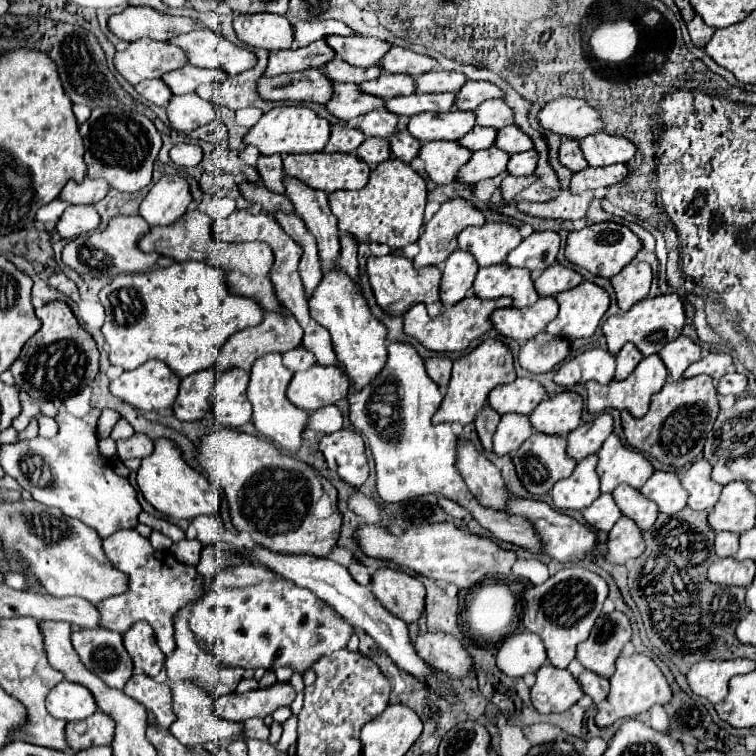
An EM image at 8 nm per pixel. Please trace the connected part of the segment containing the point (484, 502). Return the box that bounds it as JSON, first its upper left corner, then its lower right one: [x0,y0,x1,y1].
[457,440,509,512]

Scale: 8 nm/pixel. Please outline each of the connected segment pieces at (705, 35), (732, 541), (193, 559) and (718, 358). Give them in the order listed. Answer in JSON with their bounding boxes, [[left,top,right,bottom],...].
[[687,16,715,48],[715,532,739,558],[171,539,202,565],[683,352,731,380]]

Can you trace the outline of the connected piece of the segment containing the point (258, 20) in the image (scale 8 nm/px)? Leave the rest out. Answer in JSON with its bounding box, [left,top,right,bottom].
[233,14,293,50]

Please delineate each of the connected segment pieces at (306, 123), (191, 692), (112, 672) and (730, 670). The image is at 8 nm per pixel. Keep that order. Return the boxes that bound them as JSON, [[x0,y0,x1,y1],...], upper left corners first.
[[243,106,329,156],[169,682,241,750],[71,628,133,690],[685,660,755,704]]

